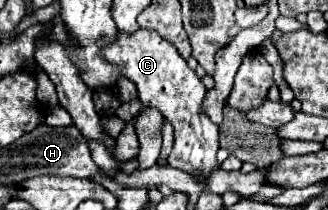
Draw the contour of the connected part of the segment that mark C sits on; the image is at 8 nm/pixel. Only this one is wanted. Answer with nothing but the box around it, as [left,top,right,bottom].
[100,30,220,178]

